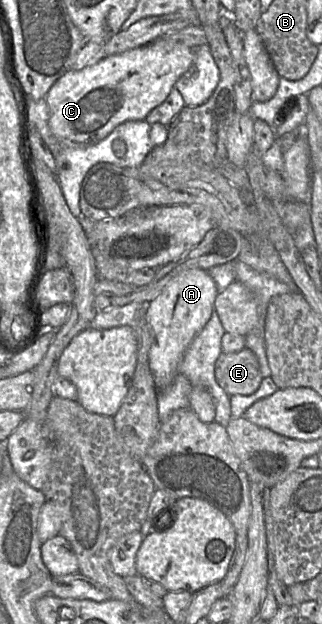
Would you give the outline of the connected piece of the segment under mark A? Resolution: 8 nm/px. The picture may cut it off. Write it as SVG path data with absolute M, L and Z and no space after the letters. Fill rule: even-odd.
M190 269L174 277L149 303L147 320L152 328L149 368L158 389L167 387L177 376L187 348L209 321L219 291L208 270Z

